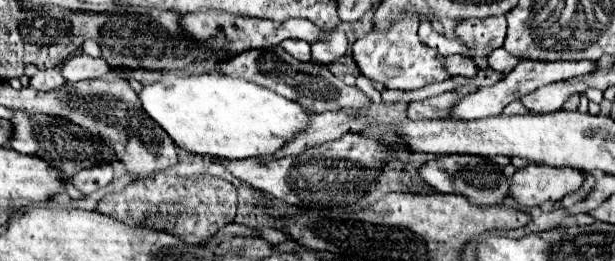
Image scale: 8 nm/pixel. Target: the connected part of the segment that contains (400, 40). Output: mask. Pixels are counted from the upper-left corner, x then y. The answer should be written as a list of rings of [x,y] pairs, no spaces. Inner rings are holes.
[[[401,17],[397,25],[391,25],[389,31],[371,31],[369,35],[357,39],[353,43],[353,59],[359,65],[361,73],[371,79],[379,81],[389,89],[421,89],[431,83],[441,83],[451,75],[445,71],[443,63],[445,57],[439,57],[435,49],[423,45],[417,37],[417,27],[420,19],[417,17]]]

